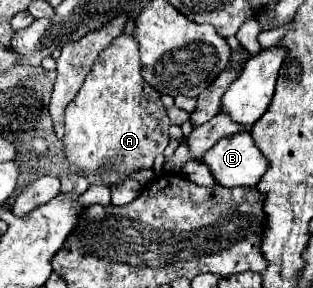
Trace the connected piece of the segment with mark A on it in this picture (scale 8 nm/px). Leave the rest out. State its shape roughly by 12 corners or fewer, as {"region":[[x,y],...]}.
{"region":[[115,38],[65,110],[65,156],[109,184],[169,144],[139,44]]}

